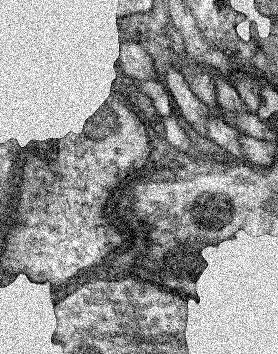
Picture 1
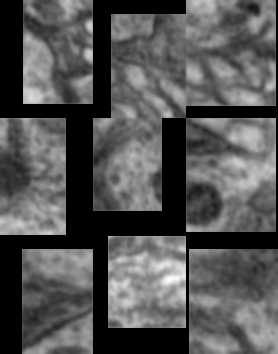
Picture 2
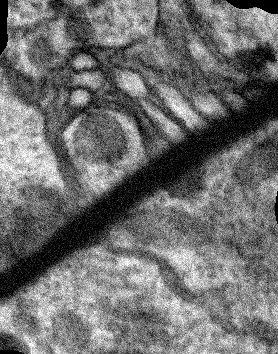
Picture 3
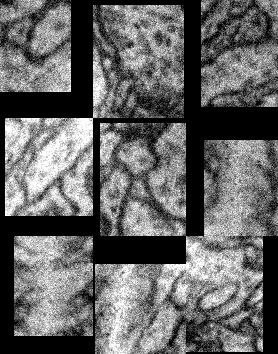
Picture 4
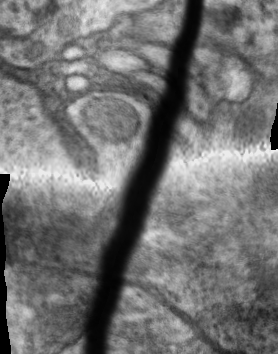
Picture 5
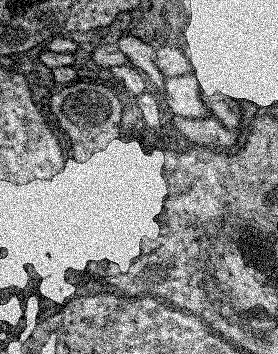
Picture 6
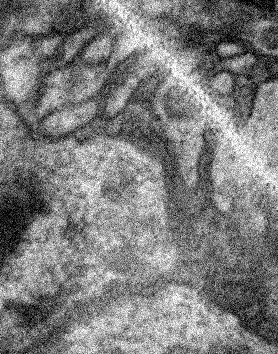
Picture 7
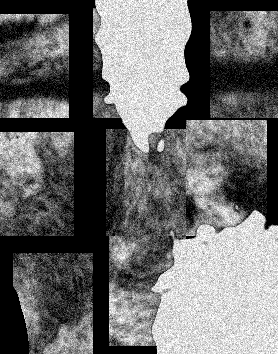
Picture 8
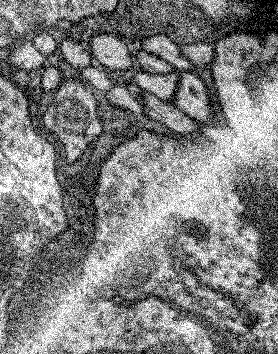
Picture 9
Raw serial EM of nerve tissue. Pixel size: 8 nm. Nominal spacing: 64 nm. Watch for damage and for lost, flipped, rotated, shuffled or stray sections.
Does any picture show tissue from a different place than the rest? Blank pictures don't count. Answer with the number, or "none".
4

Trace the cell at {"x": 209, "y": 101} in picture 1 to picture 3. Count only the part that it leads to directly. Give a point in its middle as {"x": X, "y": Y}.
{"x": 214, "y": 108}

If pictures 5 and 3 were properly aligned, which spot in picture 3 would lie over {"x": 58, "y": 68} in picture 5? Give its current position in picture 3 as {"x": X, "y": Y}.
{"x": 61, "y": 79}

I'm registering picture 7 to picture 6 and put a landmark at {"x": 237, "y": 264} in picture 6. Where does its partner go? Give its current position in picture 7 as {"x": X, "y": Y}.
{"x": 24, "y": 252}

